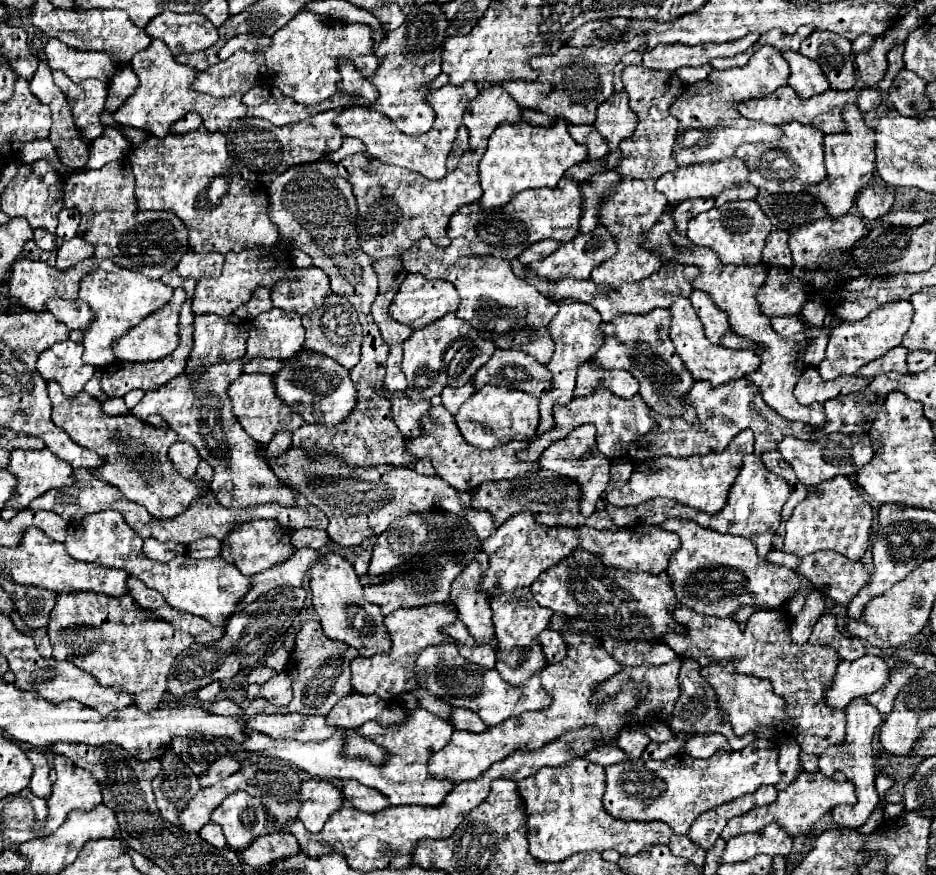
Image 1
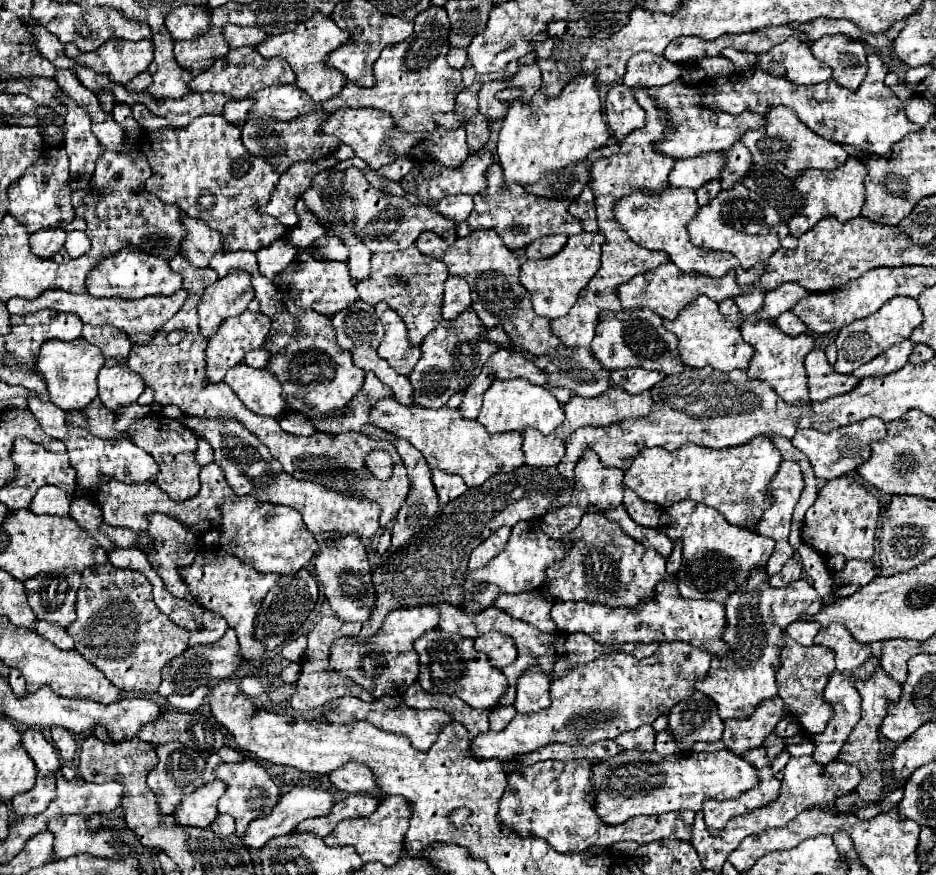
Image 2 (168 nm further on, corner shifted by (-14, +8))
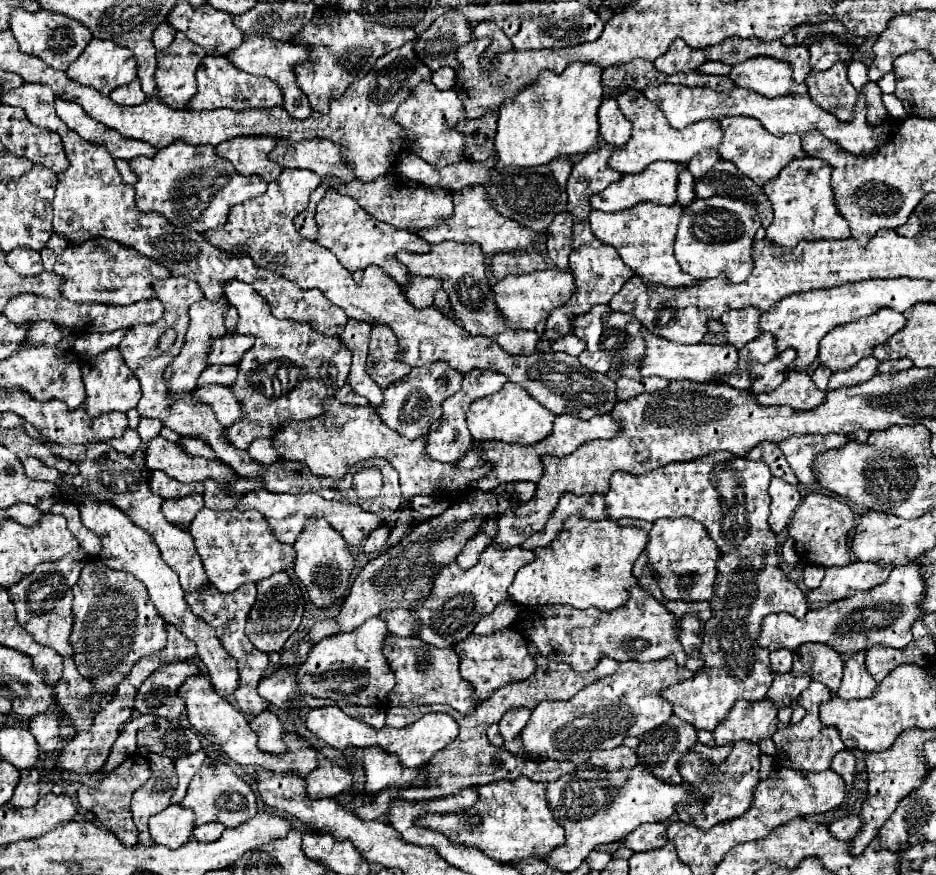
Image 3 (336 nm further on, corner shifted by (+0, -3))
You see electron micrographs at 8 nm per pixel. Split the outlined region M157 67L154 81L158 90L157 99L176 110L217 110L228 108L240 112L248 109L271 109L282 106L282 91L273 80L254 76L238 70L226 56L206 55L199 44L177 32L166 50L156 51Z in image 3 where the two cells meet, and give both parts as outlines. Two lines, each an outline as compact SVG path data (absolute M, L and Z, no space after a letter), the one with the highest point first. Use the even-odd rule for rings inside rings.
M177 32L172 44L166 50L156 51L157 67L154 81L158 90L157 99L169 108L187 109L188 101L192 100L197 92L196 69L204 57L206 51L199 44L189 40L185 34Z
M206 55L196 69L197 92L187 109L195 112L228 108L240 112L248 109L271 109L282 106L282 91L273 80L238 70L226 56Z

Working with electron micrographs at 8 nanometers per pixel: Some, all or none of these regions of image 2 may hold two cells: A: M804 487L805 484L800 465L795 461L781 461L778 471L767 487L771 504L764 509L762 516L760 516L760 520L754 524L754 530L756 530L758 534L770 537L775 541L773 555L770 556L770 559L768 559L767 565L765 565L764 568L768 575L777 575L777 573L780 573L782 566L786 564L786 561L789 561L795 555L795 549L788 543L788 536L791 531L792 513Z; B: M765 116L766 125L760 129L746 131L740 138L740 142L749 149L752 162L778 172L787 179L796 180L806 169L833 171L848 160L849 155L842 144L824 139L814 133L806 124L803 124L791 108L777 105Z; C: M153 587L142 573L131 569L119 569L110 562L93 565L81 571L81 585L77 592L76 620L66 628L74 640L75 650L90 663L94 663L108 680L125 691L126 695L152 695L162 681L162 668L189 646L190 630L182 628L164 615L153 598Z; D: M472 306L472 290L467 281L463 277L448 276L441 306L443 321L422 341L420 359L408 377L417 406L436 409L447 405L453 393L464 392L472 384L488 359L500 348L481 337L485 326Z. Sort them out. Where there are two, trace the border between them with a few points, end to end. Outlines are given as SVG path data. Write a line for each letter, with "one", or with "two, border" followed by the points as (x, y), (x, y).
A: one
B: one
C: one
D: two, border (471, 307), (466, 308), (453, 318), (443, 320)

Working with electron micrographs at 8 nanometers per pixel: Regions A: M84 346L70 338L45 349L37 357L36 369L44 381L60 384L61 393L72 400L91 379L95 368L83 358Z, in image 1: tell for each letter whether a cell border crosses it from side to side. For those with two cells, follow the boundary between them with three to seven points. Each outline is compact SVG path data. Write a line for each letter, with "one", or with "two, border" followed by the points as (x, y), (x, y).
A: one

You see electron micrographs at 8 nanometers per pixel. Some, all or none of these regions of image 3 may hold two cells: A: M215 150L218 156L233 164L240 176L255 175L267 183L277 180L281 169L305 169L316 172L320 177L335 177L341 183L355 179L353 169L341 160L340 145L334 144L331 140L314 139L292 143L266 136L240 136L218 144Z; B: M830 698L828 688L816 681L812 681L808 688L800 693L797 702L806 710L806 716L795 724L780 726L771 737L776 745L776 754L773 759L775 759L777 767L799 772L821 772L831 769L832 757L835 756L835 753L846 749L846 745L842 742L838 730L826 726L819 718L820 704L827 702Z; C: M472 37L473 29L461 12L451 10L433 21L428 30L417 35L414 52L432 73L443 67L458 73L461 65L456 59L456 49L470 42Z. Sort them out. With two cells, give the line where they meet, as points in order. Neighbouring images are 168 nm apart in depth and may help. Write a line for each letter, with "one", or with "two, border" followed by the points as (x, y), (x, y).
A: two, border (278, 140), (267, 155), (280, 169)
B: one
C: one

